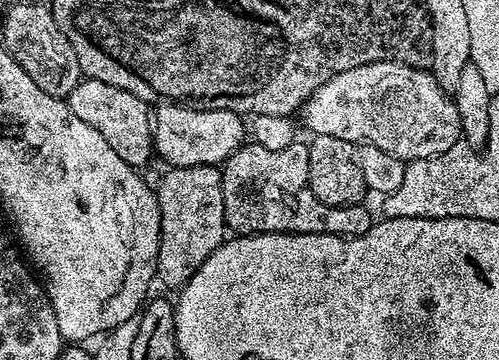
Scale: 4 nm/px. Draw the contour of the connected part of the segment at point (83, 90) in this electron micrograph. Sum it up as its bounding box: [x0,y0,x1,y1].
[67,79,154,167]

